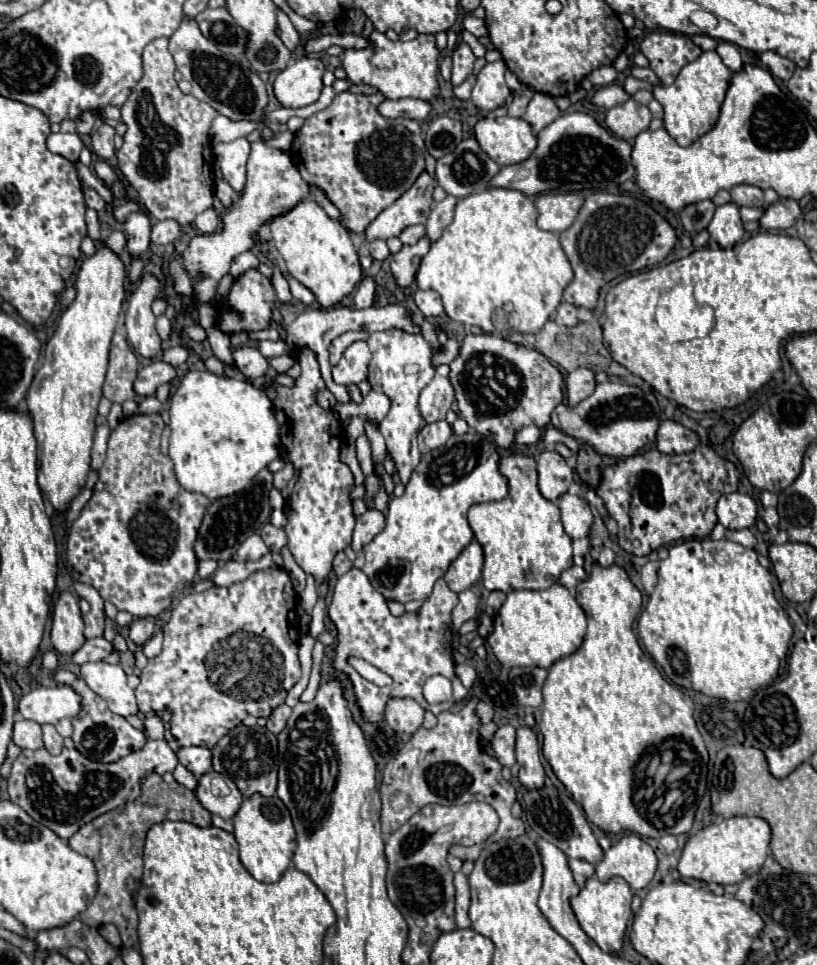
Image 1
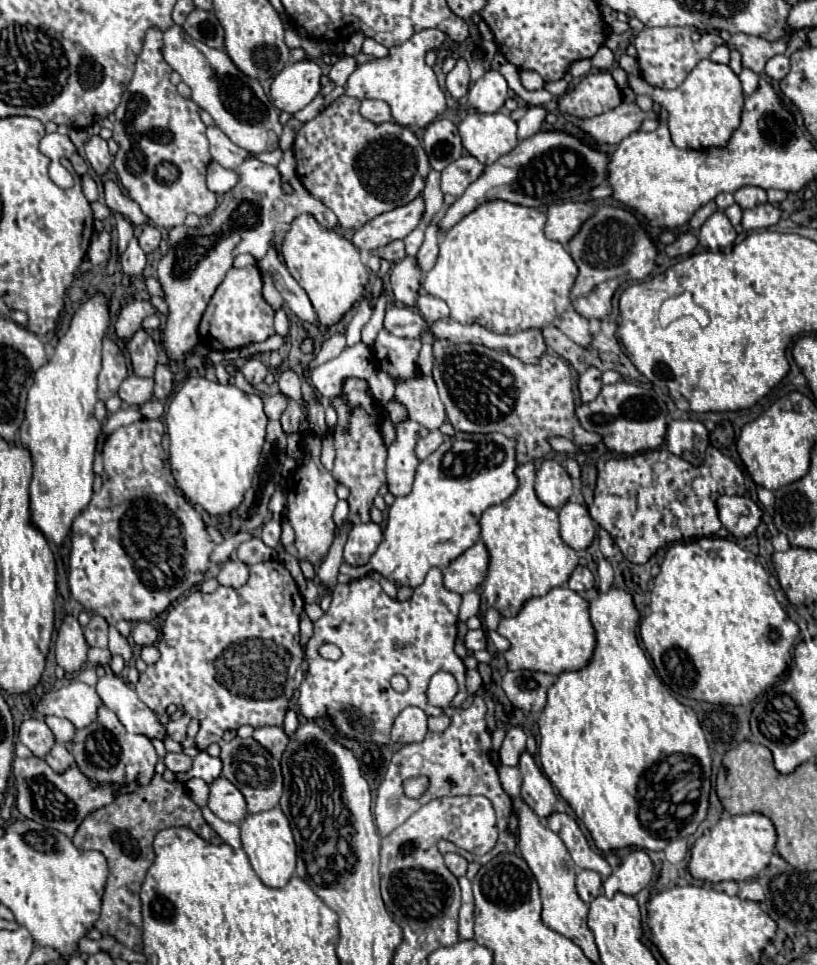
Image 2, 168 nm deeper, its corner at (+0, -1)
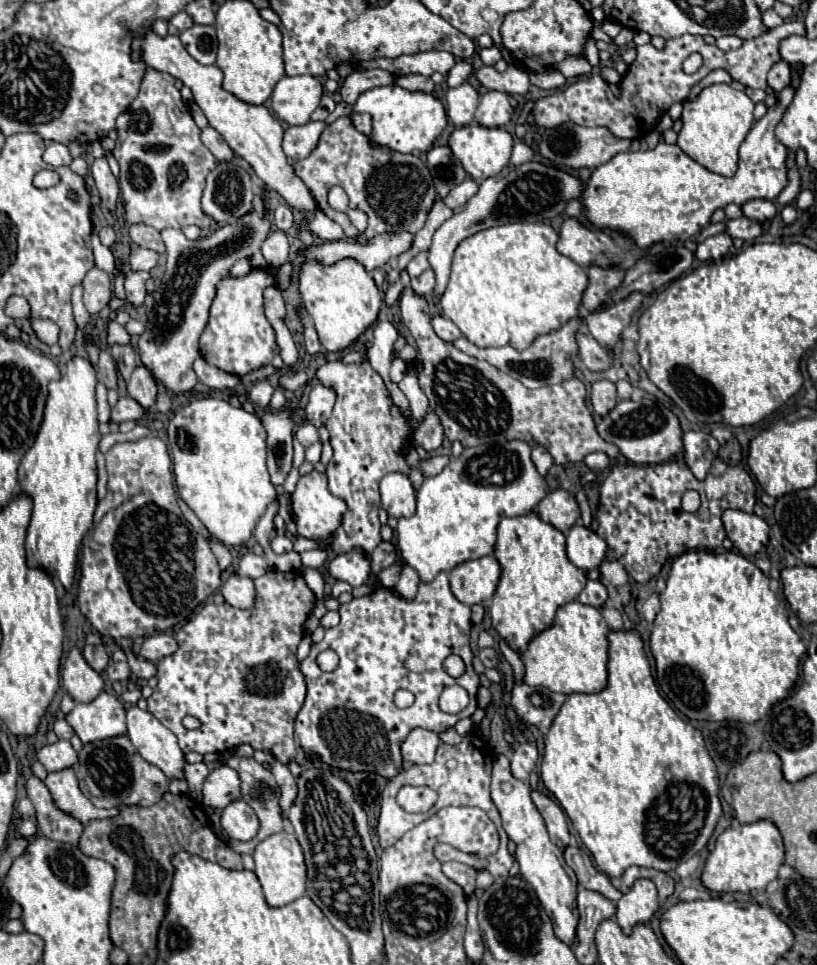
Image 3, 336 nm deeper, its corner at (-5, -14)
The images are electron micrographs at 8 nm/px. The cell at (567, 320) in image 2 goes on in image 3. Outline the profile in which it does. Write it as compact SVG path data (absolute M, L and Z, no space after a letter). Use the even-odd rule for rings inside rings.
M579 333L575 339L579 345L579 357L589 371L605 371L611 367L611 357L591 335Z

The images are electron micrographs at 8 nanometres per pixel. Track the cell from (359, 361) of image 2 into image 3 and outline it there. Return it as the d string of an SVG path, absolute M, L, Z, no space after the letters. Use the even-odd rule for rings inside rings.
M323 385L313 387L309 403L305 407L307 421L317 427L323 425L331 417L333 405L335 405L335 391L331 391L331 387L323 387Z

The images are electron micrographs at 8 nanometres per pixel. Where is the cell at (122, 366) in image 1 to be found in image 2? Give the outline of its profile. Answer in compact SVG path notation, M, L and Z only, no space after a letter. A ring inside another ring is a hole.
M104 338L102 346L102 370L98 376L98 398L108 400L118 392L118 386L126 378L126 362L122 350L110 338Z

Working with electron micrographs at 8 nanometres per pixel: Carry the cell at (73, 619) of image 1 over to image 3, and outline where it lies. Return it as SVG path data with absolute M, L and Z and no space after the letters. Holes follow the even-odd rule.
M73 647L63 663L61 671L63 687L77 703L89 703L103 691L103 679L101 675L89 667L89 663L83 659L81 649Z

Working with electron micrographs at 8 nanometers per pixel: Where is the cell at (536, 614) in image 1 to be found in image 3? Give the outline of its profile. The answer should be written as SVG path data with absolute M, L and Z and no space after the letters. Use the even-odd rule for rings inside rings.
M569 601L559 607L555 623L535 635L521 653L525 661L523 681L557 693L597 693L607 683L607 633L609 627L599 609Z

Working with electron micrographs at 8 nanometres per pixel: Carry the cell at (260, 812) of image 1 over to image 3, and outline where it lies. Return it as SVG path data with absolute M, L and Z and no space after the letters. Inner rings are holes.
M289 829L263 839L255 847L253 859L255 859L255 875L259 877L265 899L271 907L283 907L305 895L305 879L307 879L305 861L303 861L301 847Z

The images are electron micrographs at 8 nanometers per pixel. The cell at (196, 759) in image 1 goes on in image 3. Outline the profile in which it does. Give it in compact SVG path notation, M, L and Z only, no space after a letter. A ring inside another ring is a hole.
M219 765L213 769L203 785L203 803L221 811L227 803L241 797L239 775L229 765Z

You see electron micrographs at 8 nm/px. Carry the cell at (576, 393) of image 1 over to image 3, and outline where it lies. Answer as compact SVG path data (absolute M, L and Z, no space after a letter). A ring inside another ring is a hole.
M595 381L591 385L591 405L593 405L593 411L597 415L607 415L615 403L617 403L617 395L615 395L615 383L611 381Z

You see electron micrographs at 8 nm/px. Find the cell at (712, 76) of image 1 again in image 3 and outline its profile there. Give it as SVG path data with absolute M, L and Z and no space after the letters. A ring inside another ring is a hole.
M709 85L693 101L683 101L681 113L681 131L677 145L685 155L703 165L705 169L731 177L737 171L737 149L745 141L753 125L753 107L755 103L747 97L745 91L737 91L731 85Z

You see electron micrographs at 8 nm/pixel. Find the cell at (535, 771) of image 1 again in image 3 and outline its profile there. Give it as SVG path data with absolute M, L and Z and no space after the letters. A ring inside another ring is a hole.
M531 791L531 799L533 799L537 811L541 813L541 817L543 817L545 825L547 825L551 841L559 849L565 849L571 843L571 835L569 835L565 811L549 795L545 795L541 791Z

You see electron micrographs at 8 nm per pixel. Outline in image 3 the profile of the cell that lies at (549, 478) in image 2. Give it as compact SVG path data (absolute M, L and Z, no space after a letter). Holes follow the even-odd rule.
M565 489L549 491L539 501L537 511L545 523L551 523L553 527L557 527L563 533L567 533L567 529L571 529L579 519L579 505L575 497Z

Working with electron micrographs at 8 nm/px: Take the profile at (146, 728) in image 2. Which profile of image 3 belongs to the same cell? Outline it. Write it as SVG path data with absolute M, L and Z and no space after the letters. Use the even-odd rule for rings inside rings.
M137 705L127 707L125 717L127 717L127 735L135 745L137 753L145 761L157 765L167 775L167 779L173 777L183 779L185 761L175 735L167 727L163 727L155 719L155 715L139 709Z

